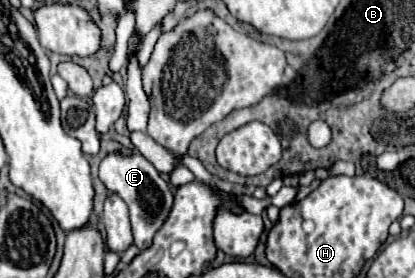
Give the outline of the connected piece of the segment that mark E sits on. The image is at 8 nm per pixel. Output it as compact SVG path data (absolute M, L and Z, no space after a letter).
M109 152L99 164L99 180L107 186L109 192L119 194L123 198L123 202L127 204L135 246L141 250L149 248L155 232L163 226L163 222L169 216L169 210L173 206L173 194L171 194L169 182L163 180L161 174L155 170L155 166L139 152L133 152L133 154Z

